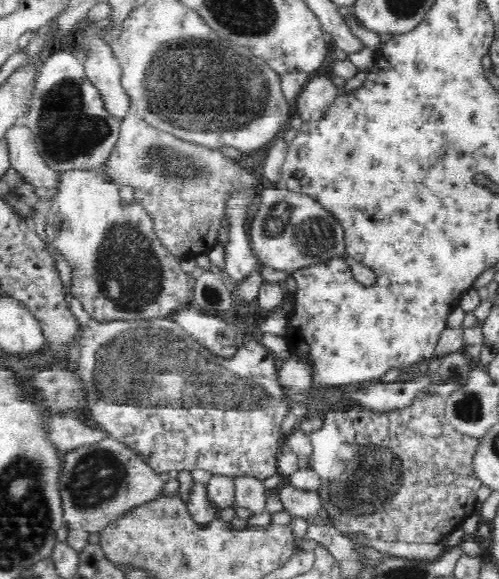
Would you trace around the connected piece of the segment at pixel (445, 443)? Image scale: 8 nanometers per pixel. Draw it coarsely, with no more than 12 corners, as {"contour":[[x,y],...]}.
{"contour":[[444,399],[322,414],[321,523],[446,539],[476,513],[480,439]]}

